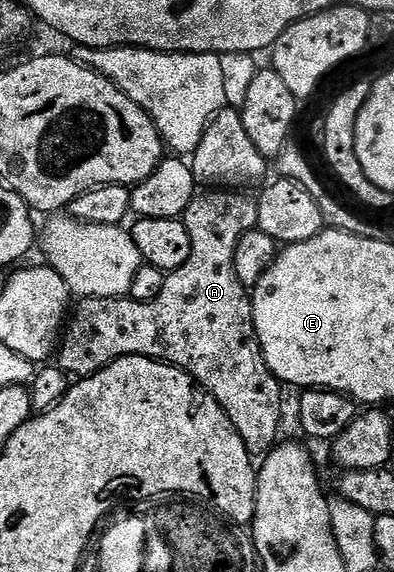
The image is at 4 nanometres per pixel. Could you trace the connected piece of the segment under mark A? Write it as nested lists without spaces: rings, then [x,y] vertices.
[[[214,188],[202,193],[195,196],[192,204],[188,204],[184,215],[188,236],[192,240],[192,256],[188,256],[180,268],[165,275],[160,294],[150,302],[138,302],[129,296],[81,299],[73,307],[68,325],[61,335],[56,364],[67,376],[78,380],[89,378],[118,358],[128,356],[157,358],[169,366],[178,366],[192,375],[195,382],[217,400],[220,408],[224,408],[228,420],[232,420],[236,432],[240,432],[251,455],[265,456],[274,449],[280,438],[278,429],[282,426],[284,386],[264,360],[262,345],[258,343],[254,327],[252,294],[244,284],[240,284],[240,276],[236,276],[236,248],[240,239],[257,227],[258,204],[253,197],[246,195],[249,193],[235,192],[230,188]]]

